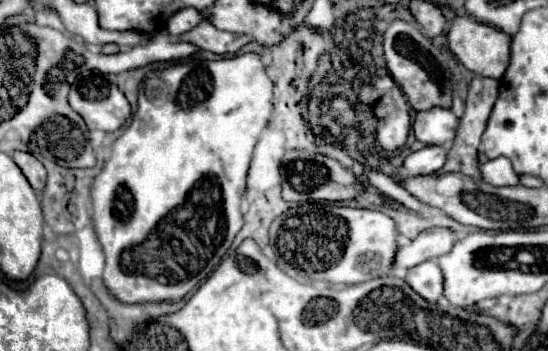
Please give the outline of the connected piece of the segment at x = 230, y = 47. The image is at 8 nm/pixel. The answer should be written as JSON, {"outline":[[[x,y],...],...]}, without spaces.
{"outline":[[[202,21],[200,25],[196,25],[192,31],[184,33],[180,37],[182,41],[188,41],[200,49],[212,51],[212,53],[236,53],[242,45],[246,45],[250,39],[248,37],[240,37],[234,39],[232,33],[228,31],[220,31],[216,29],[212,23]]]}

